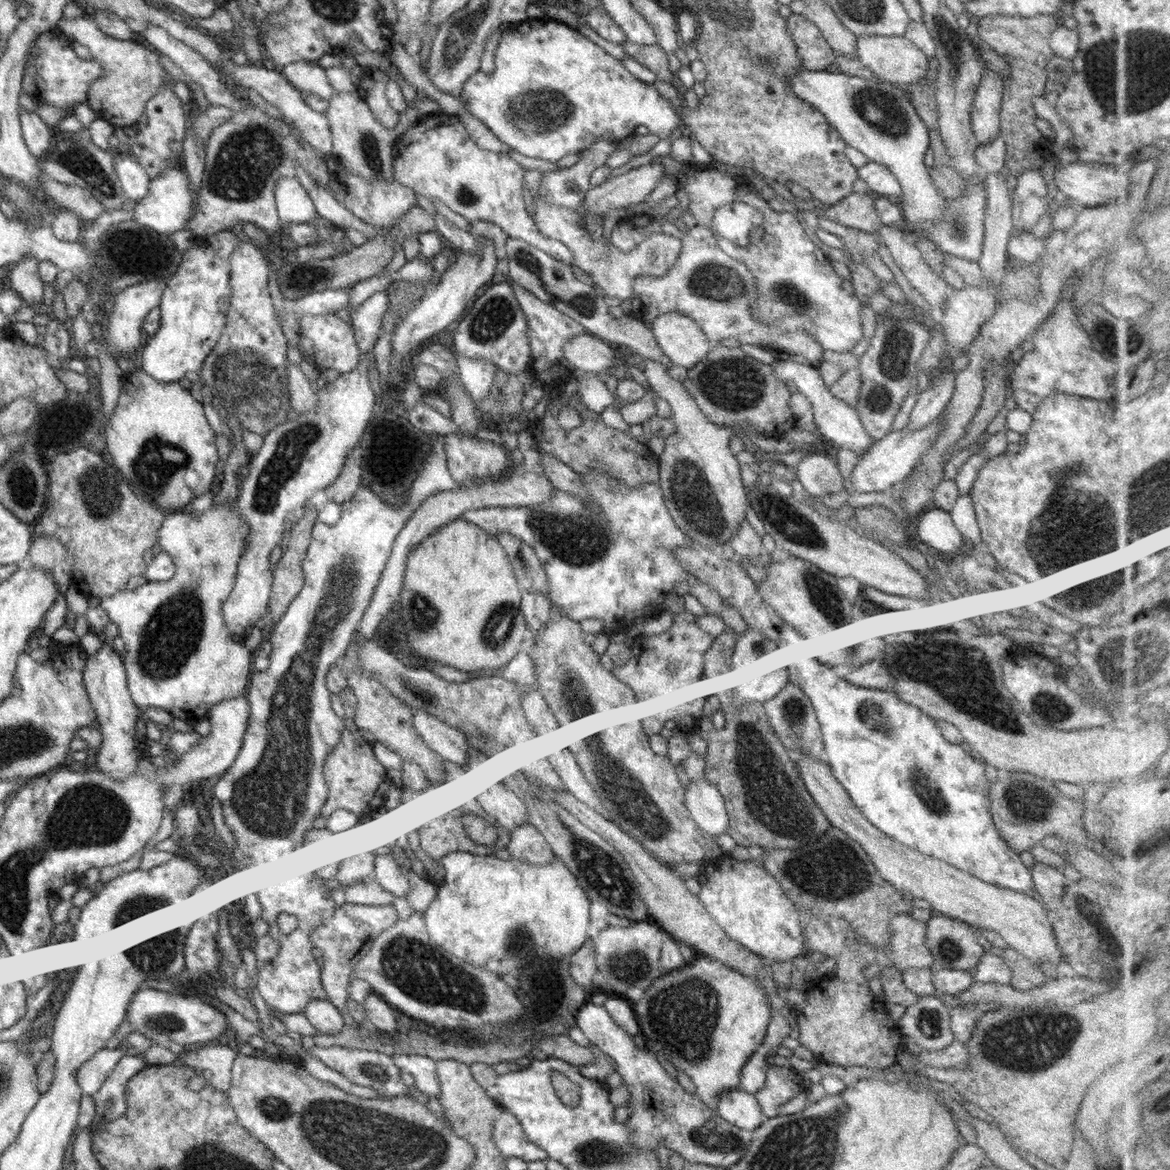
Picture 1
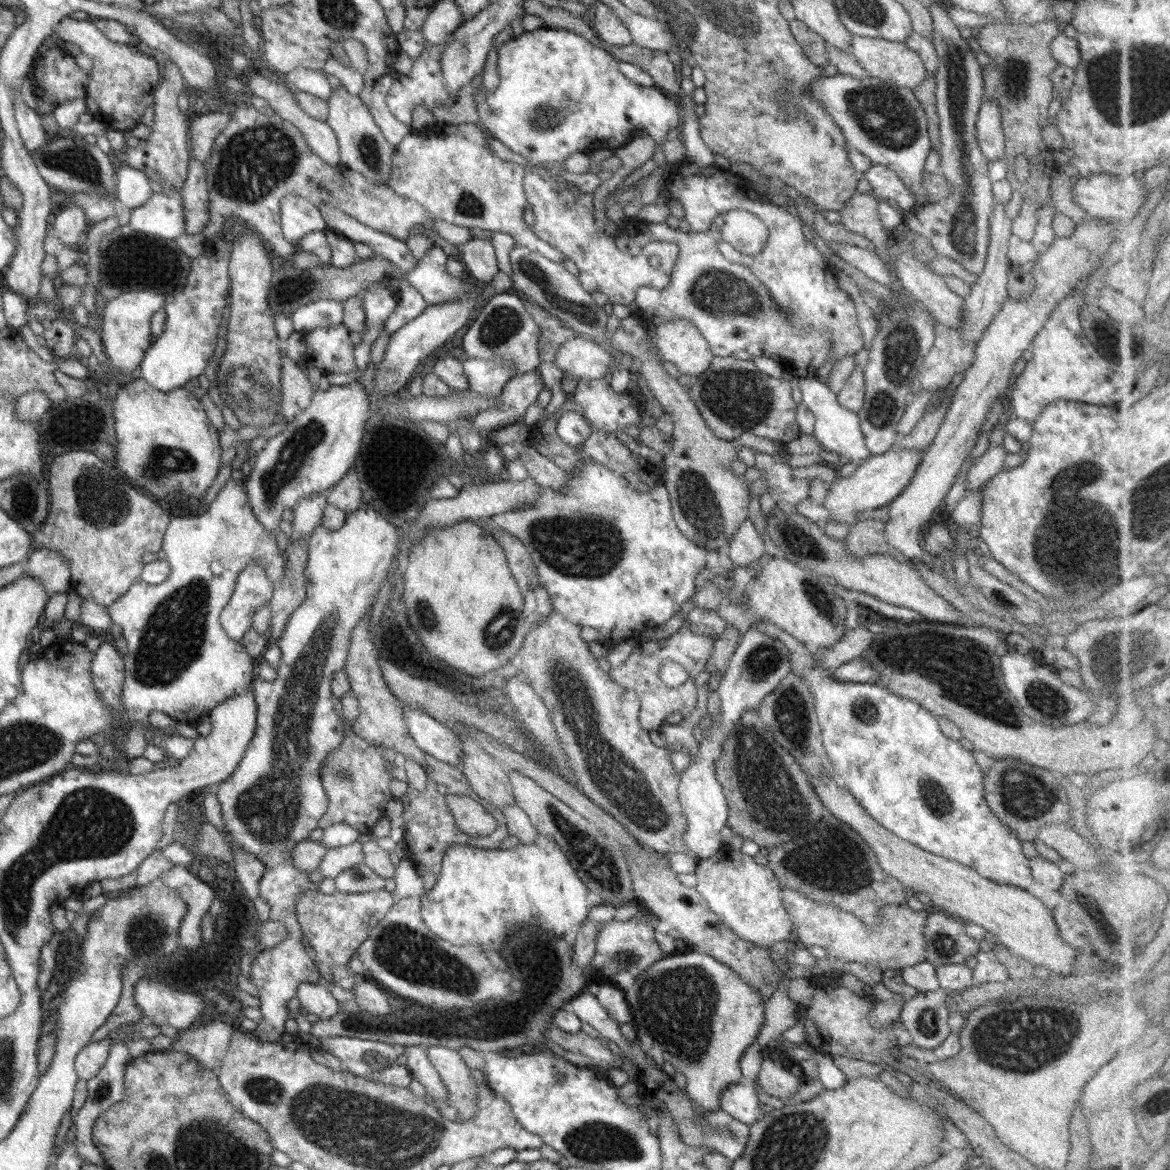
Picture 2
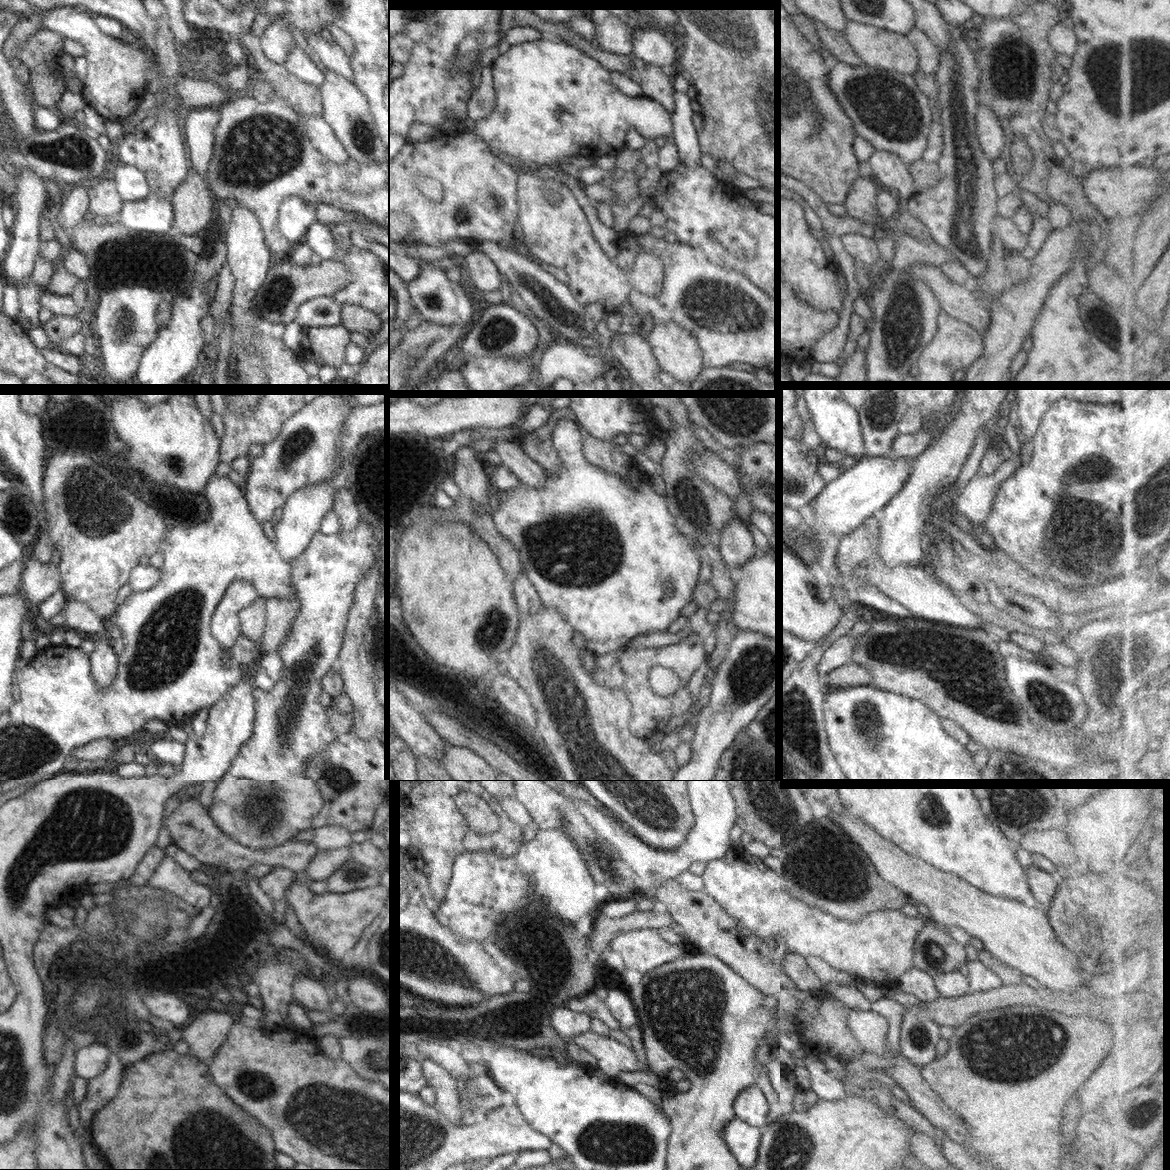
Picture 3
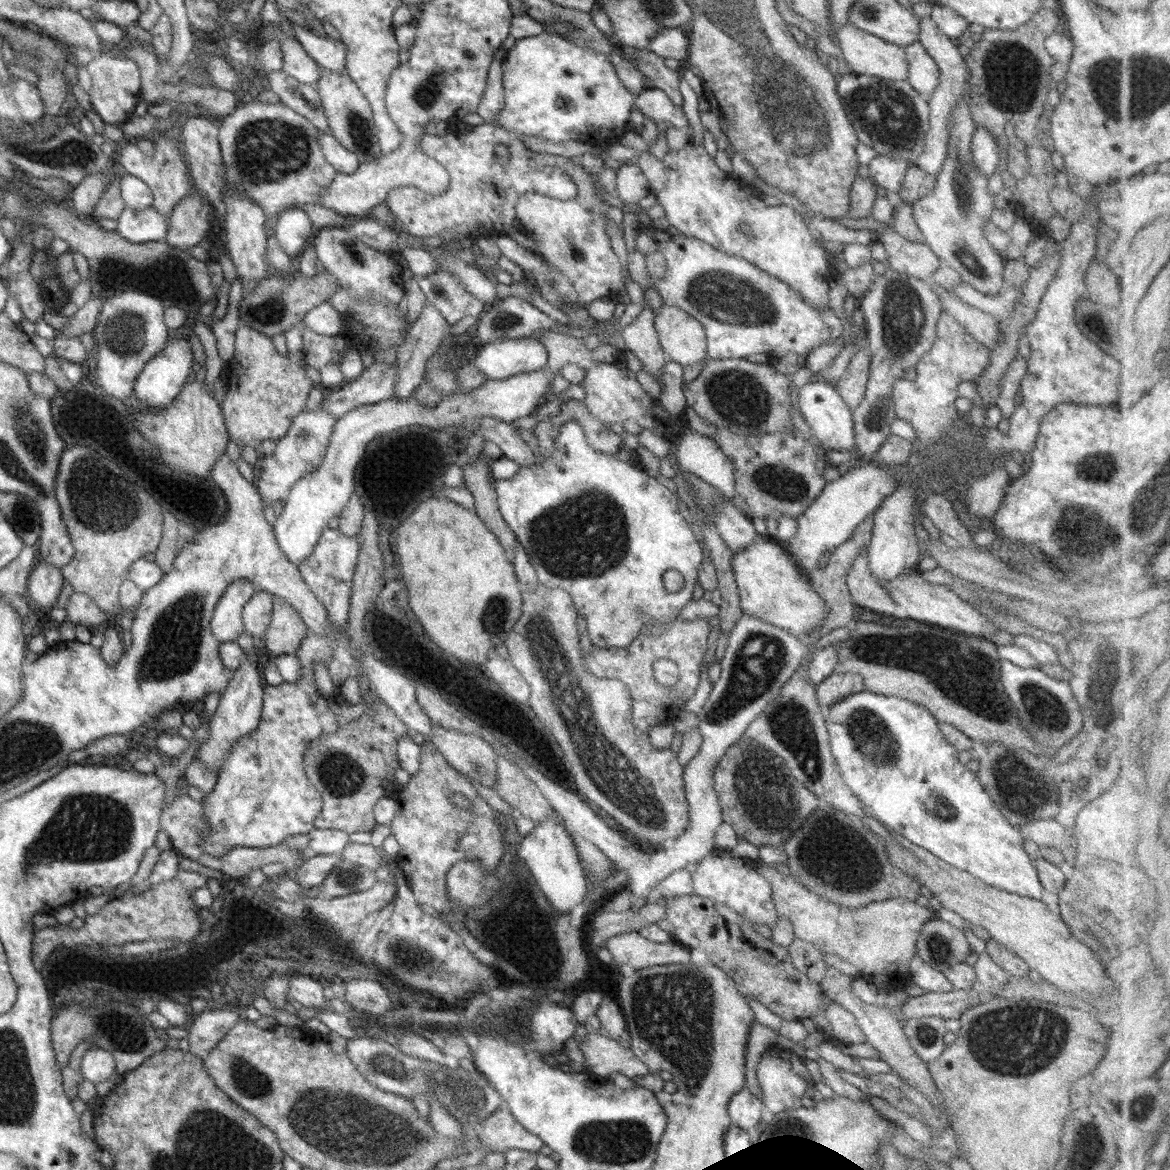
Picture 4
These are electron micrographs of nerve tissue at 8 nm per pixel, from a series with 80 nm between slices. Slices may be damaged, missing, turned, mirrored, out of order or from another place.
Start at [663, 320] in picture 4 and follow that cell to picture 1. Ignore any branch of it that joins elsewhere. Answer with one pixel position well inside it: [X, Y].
[684, 344]

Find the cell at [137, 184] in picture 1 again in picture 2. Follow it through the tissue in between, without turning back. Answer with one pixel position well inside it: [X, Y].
[134, 190]

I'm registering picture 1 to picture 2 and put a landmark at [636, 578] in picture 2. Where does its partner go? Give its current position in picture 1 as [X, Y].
[632, 567]

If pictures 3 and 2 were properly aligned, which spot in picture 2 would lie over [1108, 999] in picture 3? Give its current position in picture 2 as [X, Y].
[1115, 991]

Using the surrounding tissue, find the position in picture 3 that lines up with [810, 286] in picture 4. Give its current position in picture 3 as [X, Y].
[811, 276]

